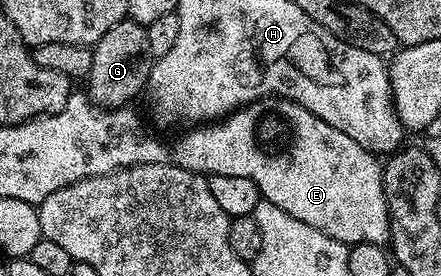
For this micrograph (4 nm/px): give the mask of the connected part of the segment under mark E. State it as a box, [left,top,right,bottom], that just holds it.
[171,97,390,247]

